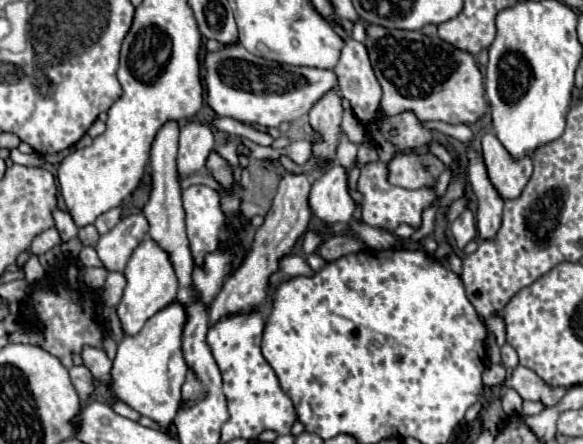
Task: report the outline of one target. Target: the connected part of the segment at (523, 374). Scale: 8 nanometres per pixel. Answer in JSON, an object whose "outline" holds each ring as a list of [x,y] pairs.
{"outline":[[[521,364],[513,370],[513,376],[501,384],[502,391],[506,388],[515,390],[523,400],[537,400],[537,402],[543,402],[545,406],[555,406],[565,396],[563,388],[549,386],[533,370],[525,368]]]}

